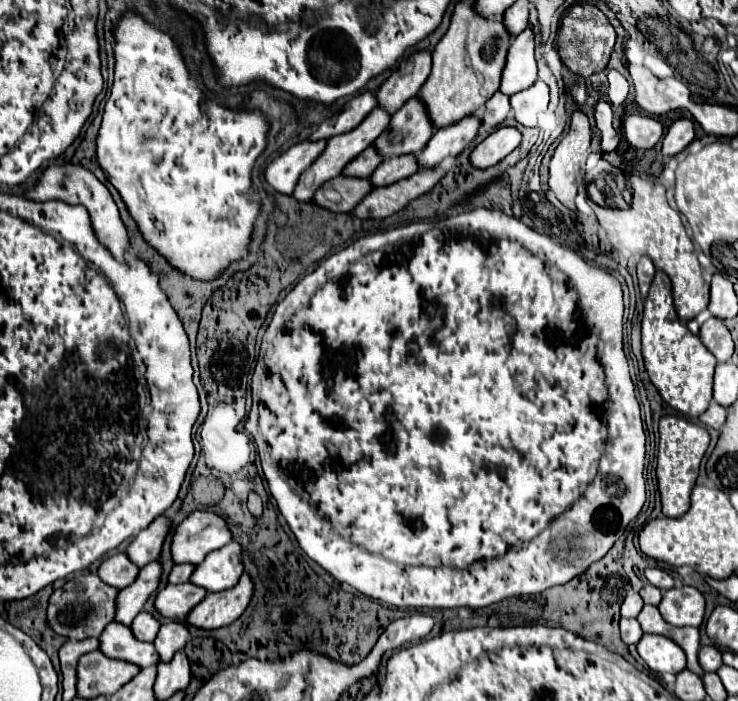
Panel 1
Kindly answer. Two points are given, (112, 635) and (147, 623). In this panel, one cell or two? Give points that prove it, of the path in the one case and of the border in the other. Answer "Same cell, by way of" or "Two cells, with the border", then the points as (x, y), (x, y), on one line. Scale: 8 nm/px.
Two cells, with the border (130, 626), (133, 636), (135, 636), (137, 640), (140, 640), (141, 642), (153, 643)

